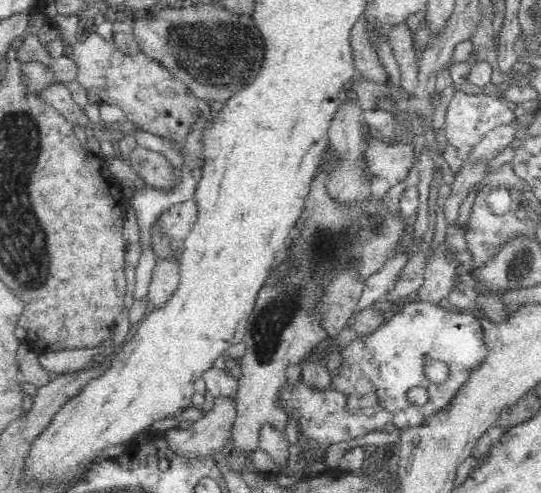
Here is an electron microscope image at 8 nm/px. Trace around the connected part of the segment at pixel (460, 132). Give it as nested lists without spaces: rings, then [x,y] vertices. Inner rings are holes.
[[[460,89],[453,94],[446,110],[447,124],[445,124],[445,137],[447,144],[457,147],[457,155],[463,161],[467,160],[472,148],[496,126],[509,124],[515,115],[508,108],[504,100],[493,94],[467,94]]]

